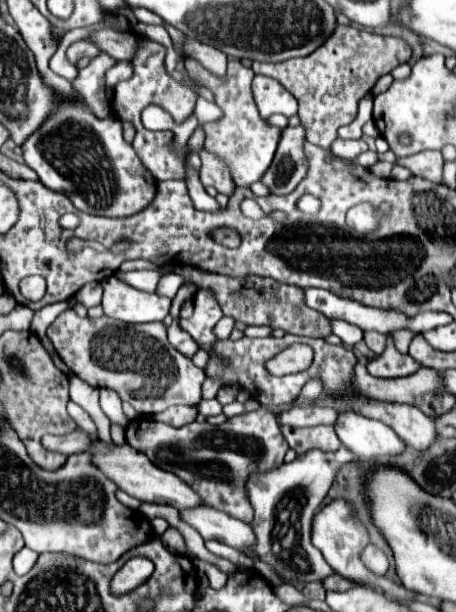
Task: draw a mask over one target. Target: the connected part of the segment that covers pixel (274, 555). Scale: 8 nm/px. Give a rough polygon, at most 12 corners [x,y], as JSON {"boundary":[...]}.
{"boundary":[[309,450],[249,478],[255,552],[285,580],[333,574],[311,522],[355,456]]}

